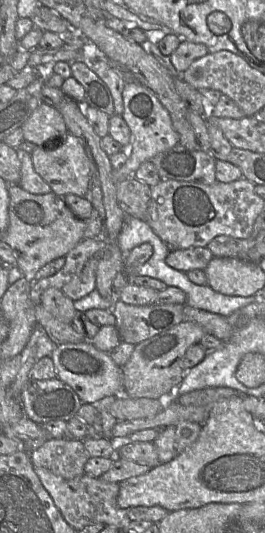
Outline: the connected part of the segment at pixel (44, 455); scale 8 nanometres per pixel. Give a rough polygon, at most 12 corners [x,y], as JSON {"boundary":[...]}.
{"boundary":[[48,438],[29,450],[34,467],[64,479],[85,474],[84,441]]}

